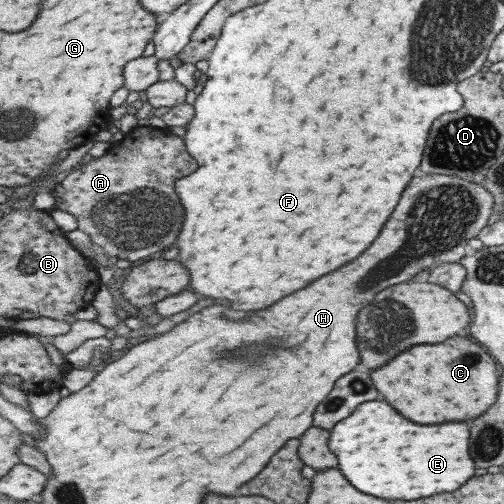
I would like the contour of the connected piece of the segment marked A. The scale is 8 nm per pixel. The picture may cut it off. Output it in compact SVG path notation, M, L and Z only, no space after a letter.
M138 126L125 135L122 142L114 144L103 156L74 169L53 192L56 194L55 206L78 217L78 230L92 236L92 242L99 245L108 256L132 262L144 260L152 254L167 250L178 242L186 220L186 208L180 202L176 184L180 178L194 174L200 166L186 166L194 158L188 152L187 140L176 136L168 128Z

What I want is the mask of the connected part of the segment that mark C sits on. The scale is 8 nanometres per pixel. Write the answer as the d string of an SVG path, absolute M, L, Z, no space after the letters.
M456 335L444 344L418 344L372 372L374 386L402 416L416 424L442 424L476 418L496 402L498 368L473 338Z

